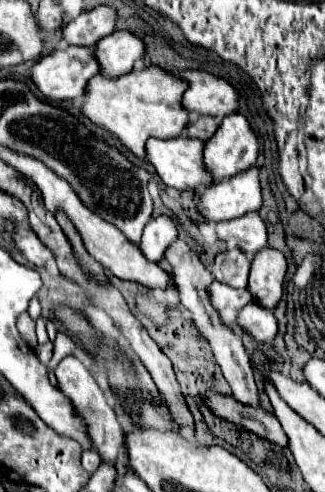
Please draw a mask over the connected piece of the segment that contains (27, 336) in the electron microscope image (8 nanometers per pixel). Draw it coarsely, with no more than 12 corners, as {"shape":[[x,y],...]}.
{"shape":[[27,312],[19,315],[16,326],[24,342],[34,349],[38,342],[36,323]]}

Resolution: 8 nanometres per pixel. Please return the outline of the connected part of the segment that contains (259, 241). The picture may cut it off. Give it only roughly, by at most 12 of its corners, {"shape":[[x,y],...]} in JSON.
{"shape":[[243,214],[219,222],[221,240],[235,238],[253,256],[267,246],[261,214]]}

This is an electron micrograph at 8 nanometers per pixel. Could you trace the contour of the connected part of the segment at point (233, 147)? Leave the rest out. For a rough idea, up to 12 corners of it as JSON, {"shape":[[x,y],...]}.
{"shape":[[229,114],[205,144],[215,182],[257,162],[259,140],[243,114]]}

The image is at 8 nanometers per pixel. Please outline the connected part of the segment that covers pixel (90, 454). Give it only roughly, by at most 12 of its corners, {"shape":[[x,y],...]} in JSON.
{"shape":[[83,450],[81,464],[89,474],[97,470],[99,456]]}

